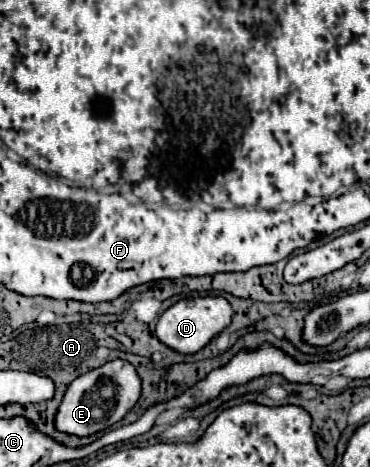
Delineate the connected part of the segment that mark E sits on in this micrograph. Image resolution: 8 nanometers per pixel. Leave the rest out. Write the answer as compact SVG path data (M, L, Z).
M108 361L106 365L92 369L72 381L64 393L64 399L54 417L54 427L68 435L90 437L98 431L104 431L118 423L128 409L136 405L140 397L140 377L128 361Z

